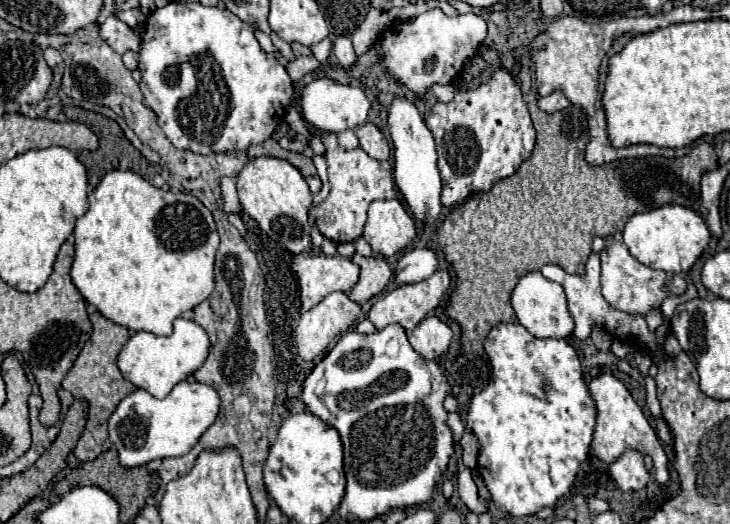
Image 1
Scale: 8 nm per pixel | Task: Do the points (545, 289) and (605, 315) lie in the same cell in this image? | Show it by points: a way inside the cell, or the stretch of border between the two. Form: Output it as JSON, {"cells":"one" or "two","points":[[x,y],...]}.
{"cells":"two","points":[[541,272],[546,279],[560,283],[566,292],[568,309],[575,323],[572,337]]}

